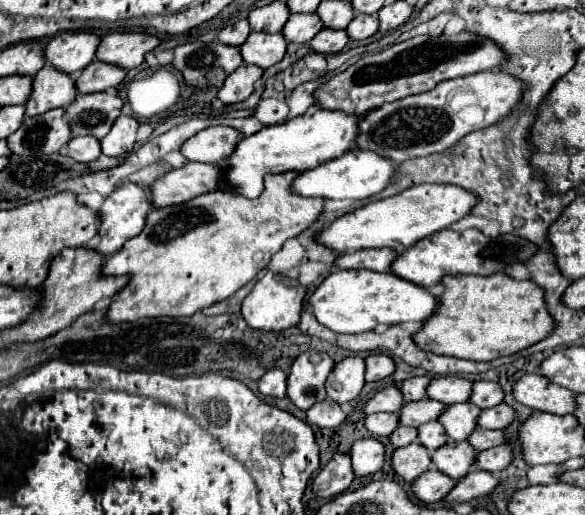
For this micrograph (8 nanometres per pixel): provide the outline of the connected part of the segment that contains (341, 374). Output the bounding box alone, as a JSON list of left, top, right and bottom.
[326,357,364,403]

